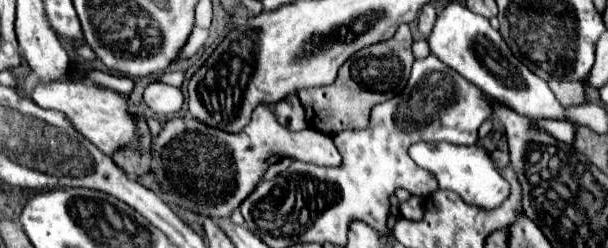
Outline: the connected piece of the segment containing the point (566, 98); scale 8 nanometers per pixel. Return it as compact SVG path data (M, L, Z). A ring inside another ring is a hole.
M551 80L551 82L549 82L549 88L551 88L551 92L555 94L555 98L559 100L559 104L563 104L563 108L587 104L587 94L585 94L583 82Z

